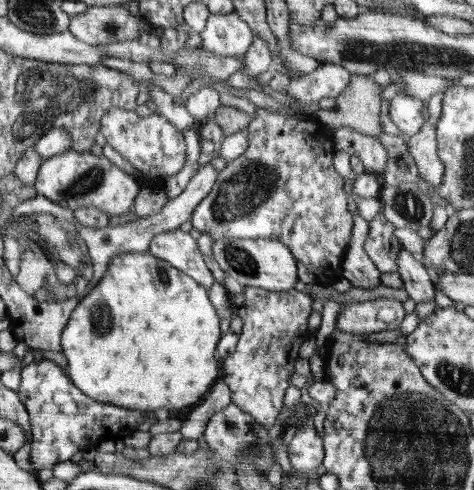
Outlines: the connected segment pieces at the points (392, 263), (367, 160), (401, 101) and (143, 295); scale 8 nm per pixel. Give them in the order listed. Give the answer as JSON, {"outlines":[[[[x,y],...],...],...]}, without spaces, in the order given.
{"outlines":[[[[380,210],[380,212],[374,216],[373,220],[369,221],[369,233],[366,237],[363,249],[365,253],[372,259],[372,262],[376,265],[376,268],[381,273],[388,273],[398,271],[397,258],[399,252],[402,249],[400,242],[396,235],[394,235],[395,226],[386,217],[385,214]]],[[[338,128],[334,137],[337,150],[344,150],[351,157],[358,156],[363,162],[365,172],[374,173],[380,182],[383,181],[388,151],[380,140],[352,128]]],[[[398,94],[391,102],[389,116],[394,125],[404,133],[406,138],[410,138],[422,129],[424,125],[425,104],[418,98]]],[[[150,251],[122,253],[109,260],[105,275],[82,300],[79,300],[74,312],[71,312],[66,322],[66,328],[62,332],[61,352],[68,363],[69,378],[86,396],[107,405],[135,411],[155,412],[160,408],[167,408],[172,414],[177,415],[180,410],[186,410],[190,406],[200,404],[211,386],[222,376],[220,360],[214,356],[218,341],[222,337],[220,321],[221,319],[216,315],[216,309],[208,299],[207,288],[198,284],[193,278],[170,266],[166,260],[152,256]]]]}

